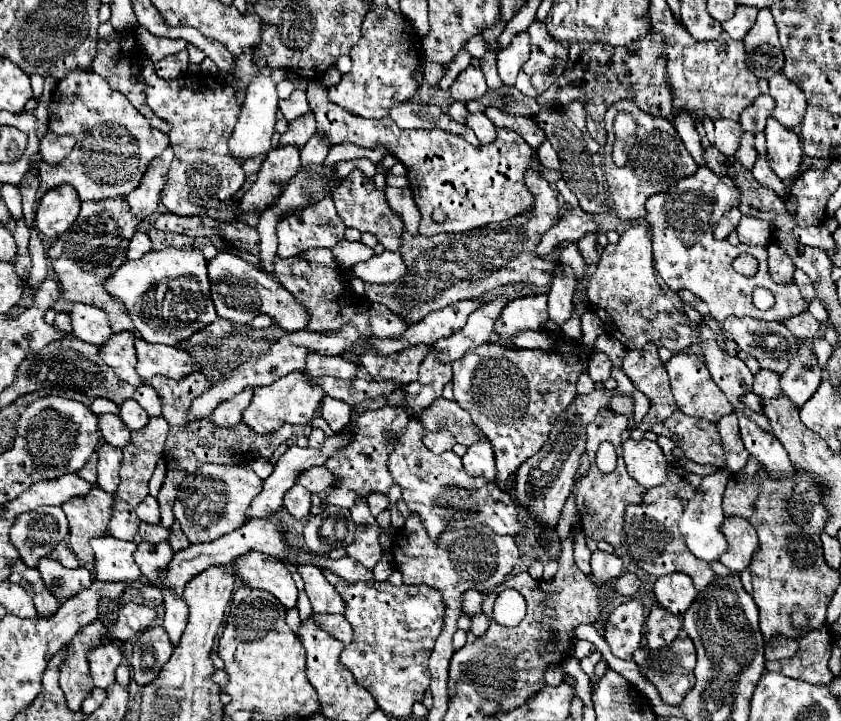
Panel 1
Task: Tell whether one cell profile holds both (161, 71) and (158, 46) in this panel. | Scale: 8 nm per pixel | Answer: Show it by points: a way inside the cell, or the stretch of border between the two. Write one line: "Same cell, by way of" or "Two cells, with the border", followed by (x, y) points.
Two cells, with the border (154, 62), (161, 61), (162, 59), (169, 57), (170, 55), (175, 55), (176, 53), (179, 53), (180, 51), (183, 51), (186, 48)

